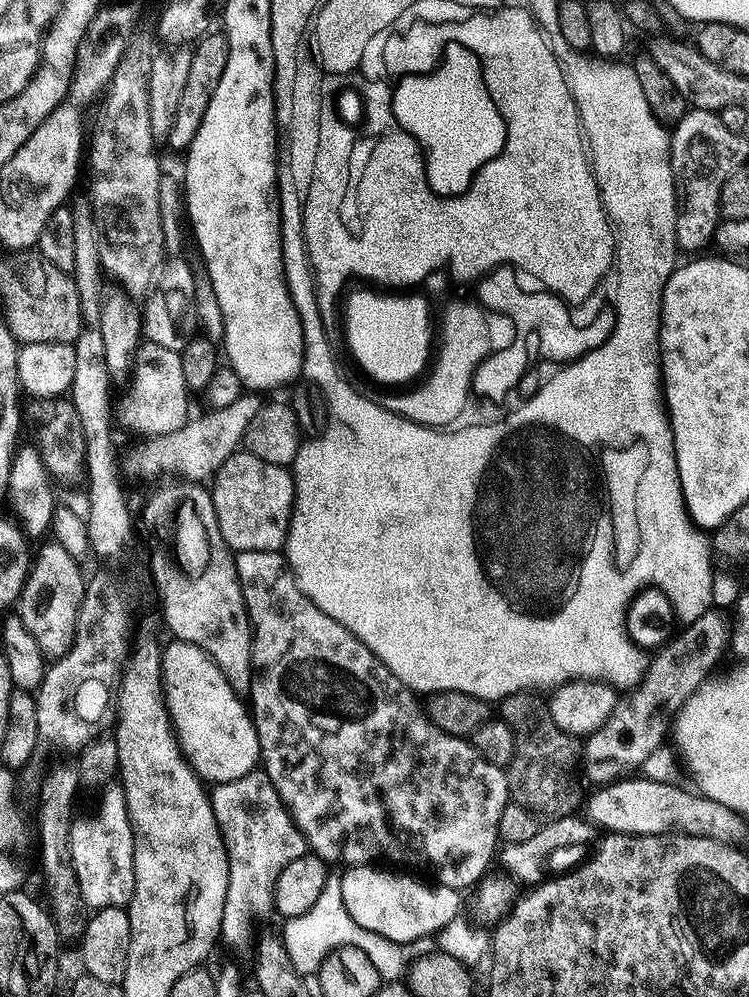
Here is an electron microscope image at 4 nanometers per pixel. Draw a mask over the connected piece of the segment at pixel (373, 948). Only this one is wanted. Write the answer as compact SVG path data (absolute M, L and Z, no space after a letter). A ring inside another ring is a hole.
M329 875L317 901L310 906L310 909L302 915L289 917L283 924L285 926L284 932L282 931L282 939L285 948L290 954L295 971L301 976L317 973L322 961L331 952L335 952L342 947L356 948L366 953L383 981L397 981L405 973L402 958L404 950L401 945L390 940L382 940L380 935L375 935L366 931L365 928L351 923L349 912L342 901L341 882L337 875ZM400 974L401 976L399 976Z

